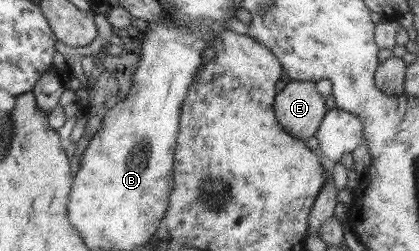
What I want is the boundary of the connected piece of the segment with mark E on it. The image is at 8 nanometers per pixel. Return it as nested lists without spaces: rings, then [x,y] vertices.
[[[291,81],[276,95],[273,110],[276,120],[288,134],[306,141],[310,136],[315,136],[324,120],[326,98],[318,92],[315,82]]]

